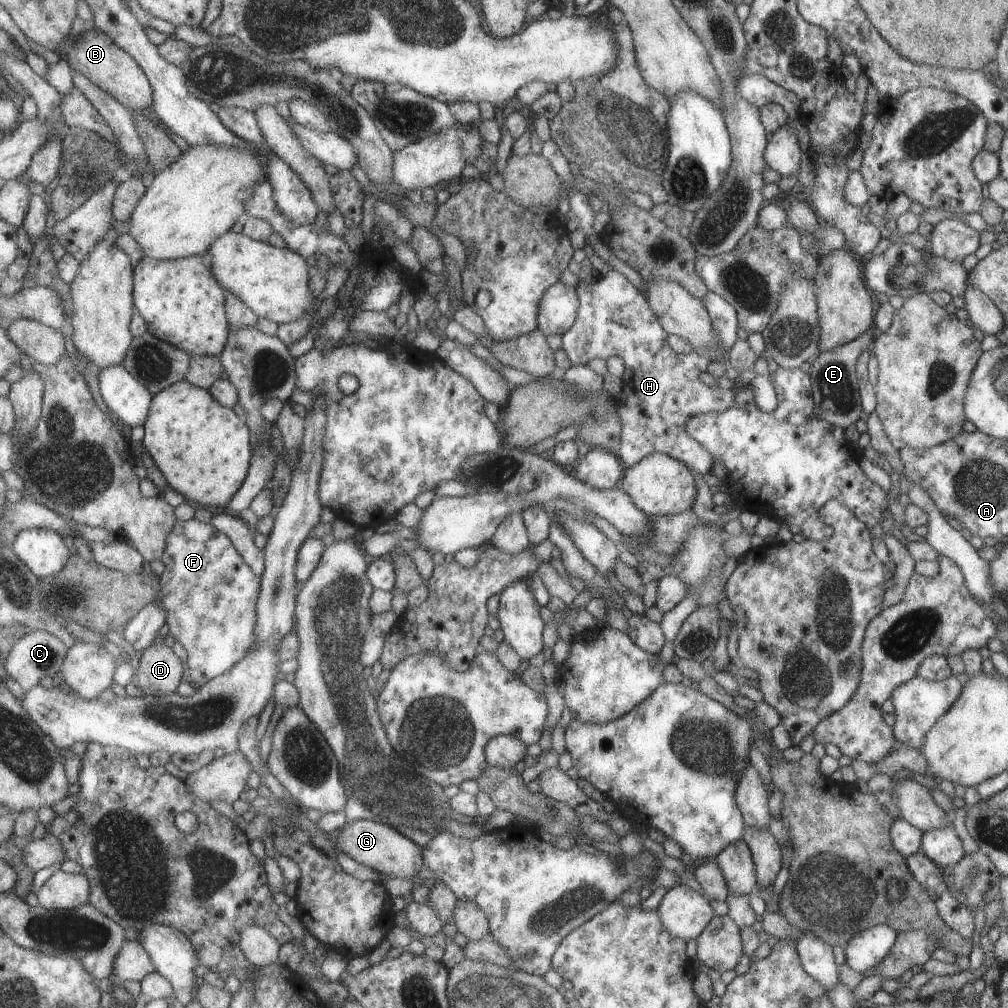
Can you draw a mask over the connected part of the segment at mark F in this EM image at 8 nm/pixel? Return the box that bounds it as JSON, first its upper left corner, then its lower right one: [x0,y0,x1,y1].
[159,518,262,687]

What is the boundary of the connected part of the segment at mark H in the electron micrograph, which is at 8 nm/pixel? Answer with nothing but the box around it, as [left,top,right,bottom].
[561,269,733,475]

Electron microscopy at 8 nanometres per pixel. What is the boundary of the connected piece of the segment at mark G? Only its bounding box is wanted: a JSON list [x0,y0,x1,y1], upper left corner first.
[332,819,426,880]

